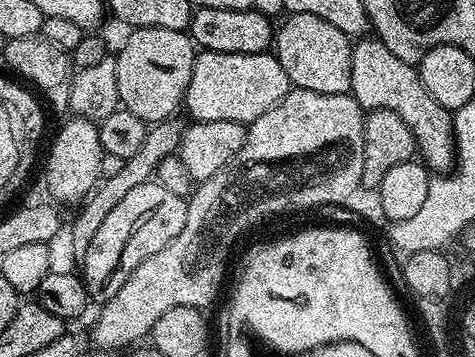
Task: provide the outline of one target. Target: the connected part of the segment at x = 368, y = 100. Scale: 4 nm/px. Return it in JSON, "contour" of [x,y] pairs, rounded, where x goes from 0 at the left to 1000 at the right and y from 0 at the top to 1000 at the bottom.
{"contour":[[[775,95],[741,126],[741,193],[737,196],[737,266],[768,308],[811,303],[829,308],[859,353],[876,389],[880,437],[912,485],[935,487],[960,454],[960,378],[952,364],[952,317],[941,314],[888,241],[878,182],[846,174],[846,162],[821,151],[821,137],[789,98]]]}

